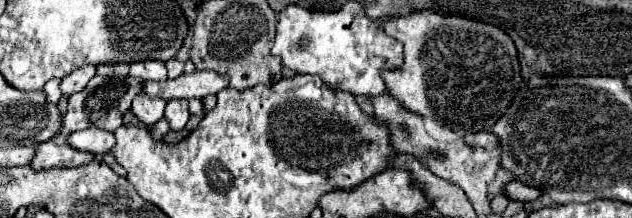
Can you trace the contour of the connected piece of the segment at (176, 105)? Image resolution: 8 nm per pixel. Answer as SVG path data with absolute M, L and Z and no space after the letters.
M169 99L167 107L165 107L165 117L169 119L171 129L179 131L185 127L187 119L189 119L189 111L187 111L187 101L183 99Z

